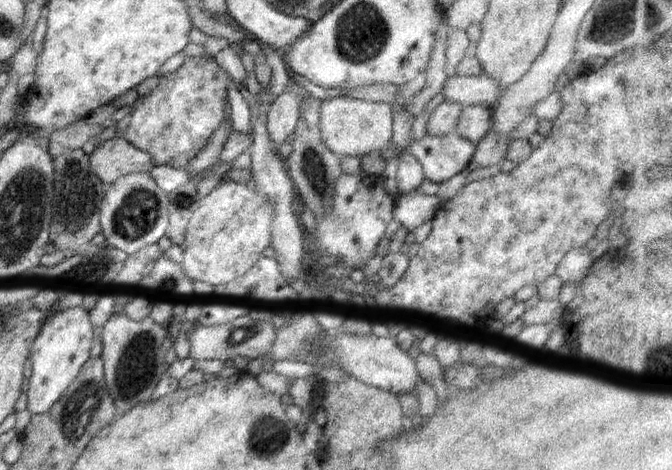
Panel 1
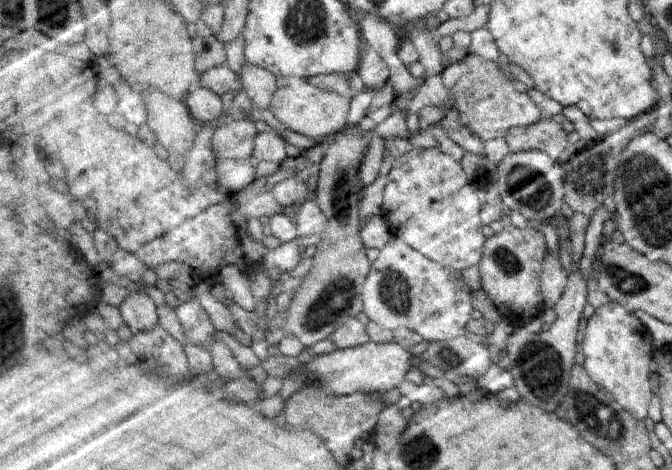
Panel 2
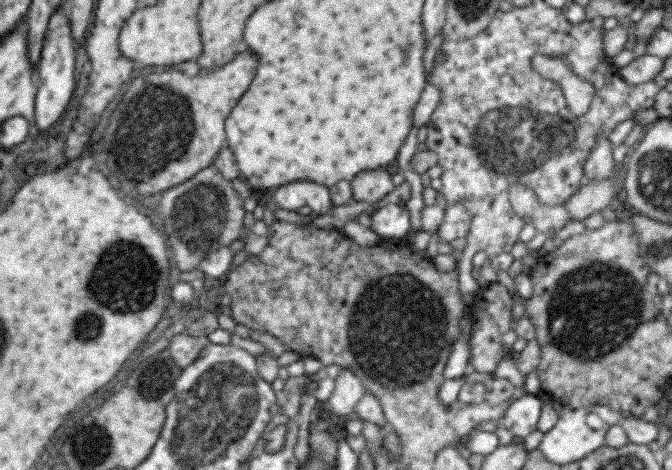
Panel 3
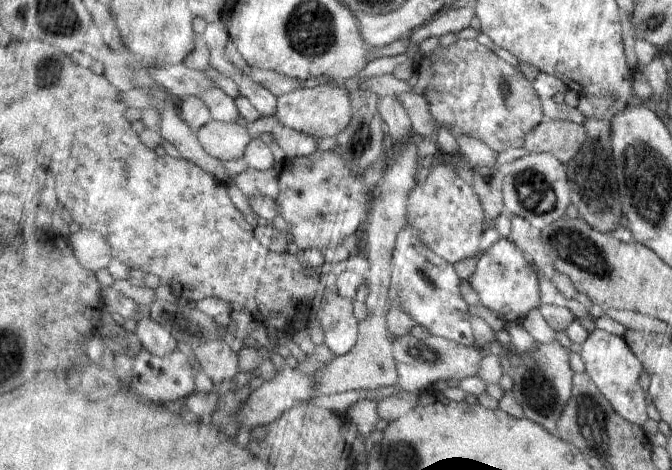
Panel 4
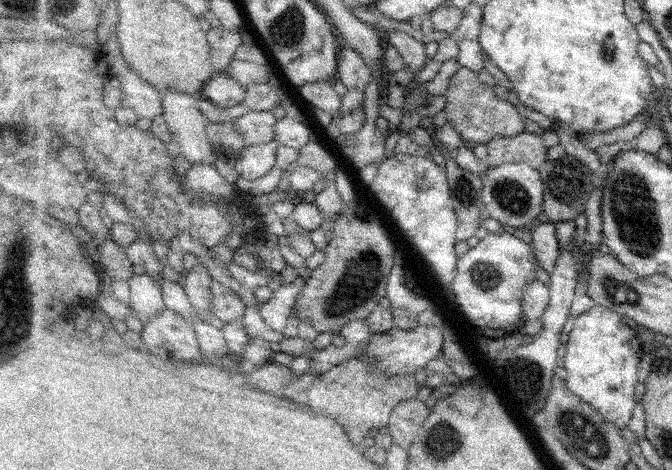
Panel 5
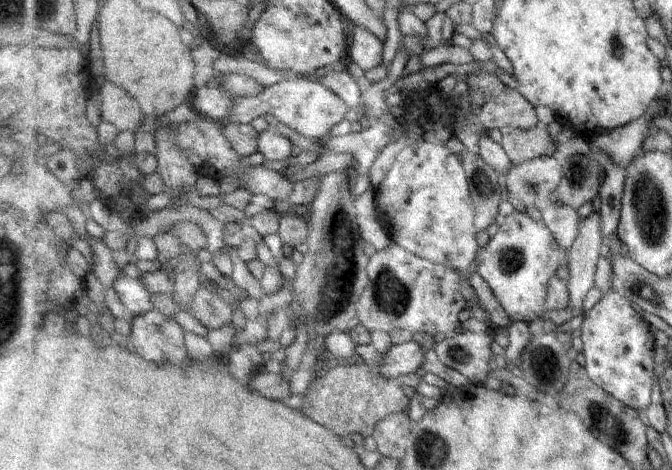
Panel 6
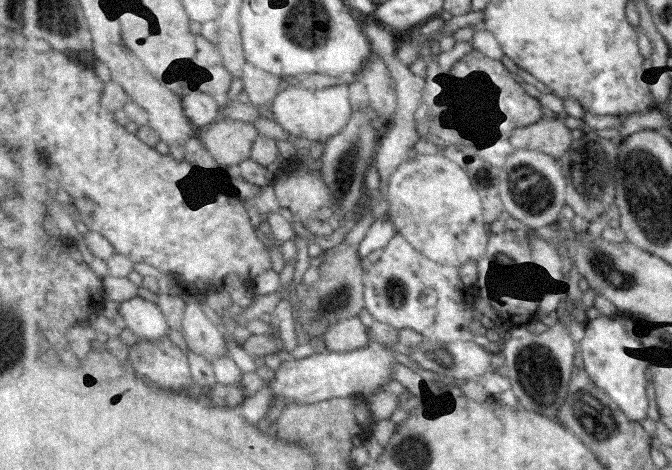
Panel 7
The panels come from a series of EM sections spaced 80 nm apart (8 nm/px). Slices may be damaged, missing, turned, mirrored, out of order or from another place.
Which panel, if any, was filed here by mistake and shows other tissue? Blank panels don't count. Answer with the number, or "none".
3

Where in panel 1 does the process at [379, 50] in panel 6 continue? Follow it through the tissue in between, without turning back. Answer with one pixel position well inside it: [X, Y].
[281, 116]

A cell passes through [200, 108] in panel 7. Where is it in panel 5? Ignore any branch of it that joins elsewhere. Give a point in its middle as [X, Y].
[226, 92]

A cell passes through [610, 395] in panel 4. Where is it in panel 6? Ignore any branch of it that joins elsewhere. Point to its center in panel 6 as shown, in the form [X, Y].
[618, 347]

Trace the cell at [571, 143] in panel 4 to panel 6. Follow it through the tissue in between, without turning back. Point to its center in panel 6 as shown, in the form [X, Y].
[522, 146]

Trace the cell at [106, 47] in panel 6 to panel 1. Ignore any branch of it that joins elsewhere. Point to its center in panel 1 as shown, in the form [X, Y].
[520, 6]

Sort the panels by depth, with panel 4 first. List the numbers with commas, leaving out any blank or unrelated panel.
4, 1, 7, 2, 5, 6

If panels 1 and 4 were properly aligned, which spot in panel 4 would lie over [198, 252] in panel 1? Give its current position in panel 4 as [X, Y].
[470, 231]

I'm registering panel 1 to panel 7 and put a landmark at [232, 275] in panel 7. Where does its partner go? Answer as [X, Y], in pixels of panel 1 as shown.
[435, 303]

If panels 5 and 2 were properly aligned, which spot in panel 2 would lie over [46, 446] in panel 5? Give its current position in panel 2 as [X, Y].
[38, 451]

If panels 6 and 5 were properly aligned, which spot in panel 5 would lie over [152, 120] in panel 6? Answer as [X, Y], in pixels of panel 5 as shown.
[168, 110]

